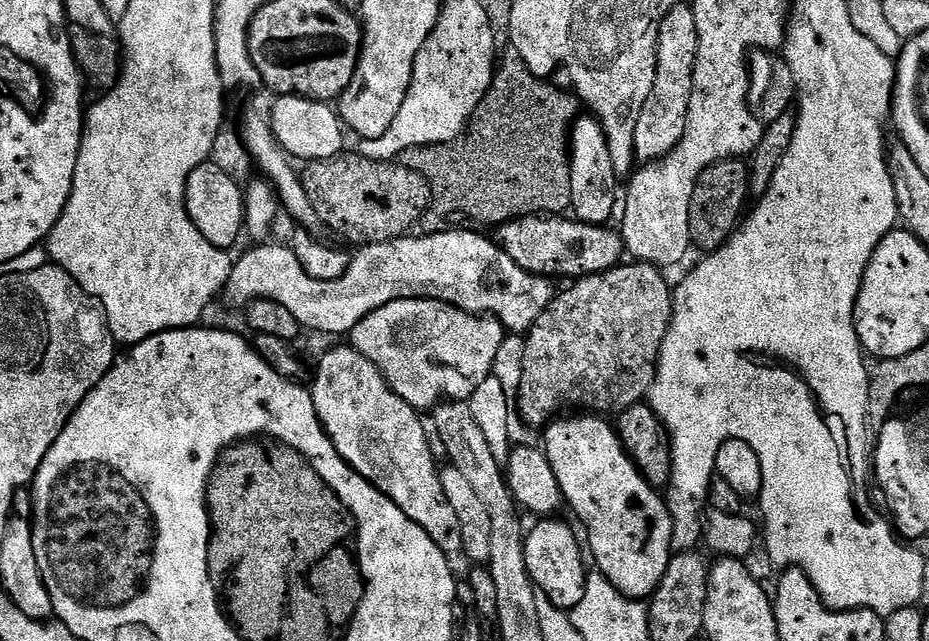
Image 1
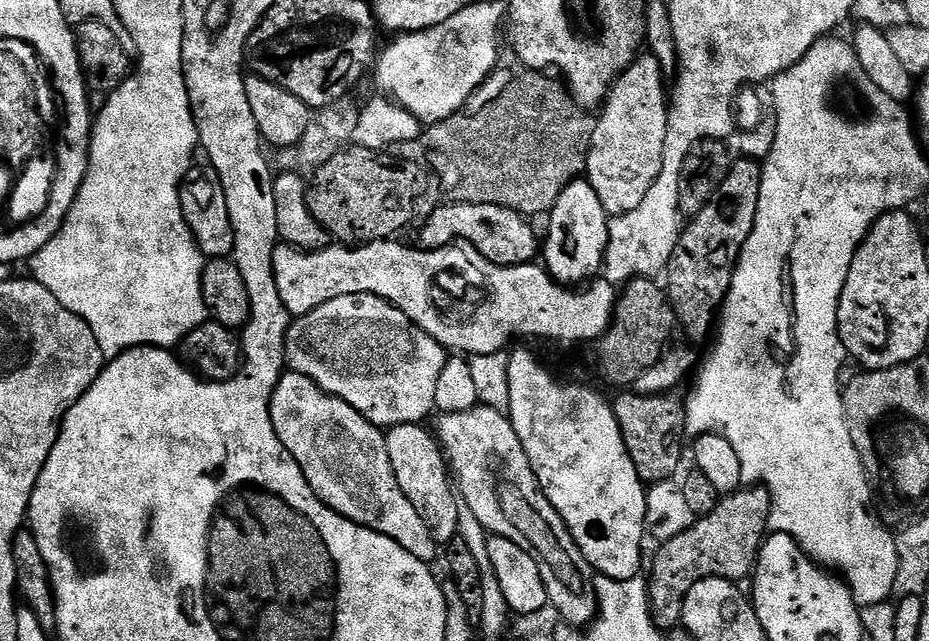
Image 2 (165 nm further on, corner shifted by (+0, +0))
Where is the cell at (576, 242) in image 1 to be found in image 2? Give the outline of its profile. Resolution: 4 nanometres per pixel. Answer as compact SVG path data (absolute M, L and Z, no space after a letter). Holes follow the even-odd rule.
M455 202L445 203L437 207L431 216L423 221L424 229L420 232L419 243L425 249L446 248L457 242L467 242L471 247L480 249L483 256L489 260L495 260L498 264L531 264L537 259L536 232L531 228L529 221L523 212L515 212L513 208L502 206L490 206L489 204L458 204Z

